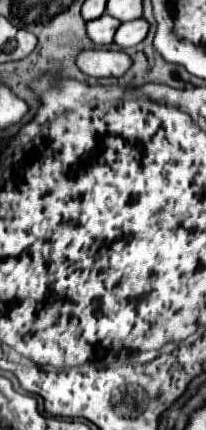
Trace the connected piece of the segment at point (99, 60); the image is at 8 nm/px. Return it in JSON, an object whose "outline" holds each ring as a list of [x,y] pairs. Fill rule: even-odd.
{"outline":[[[91,48],[83,50],[77,56],[77,64],[87,76],[111,78],[111,76],[123,76],[131,68],[131,58],[123,50]]]}

